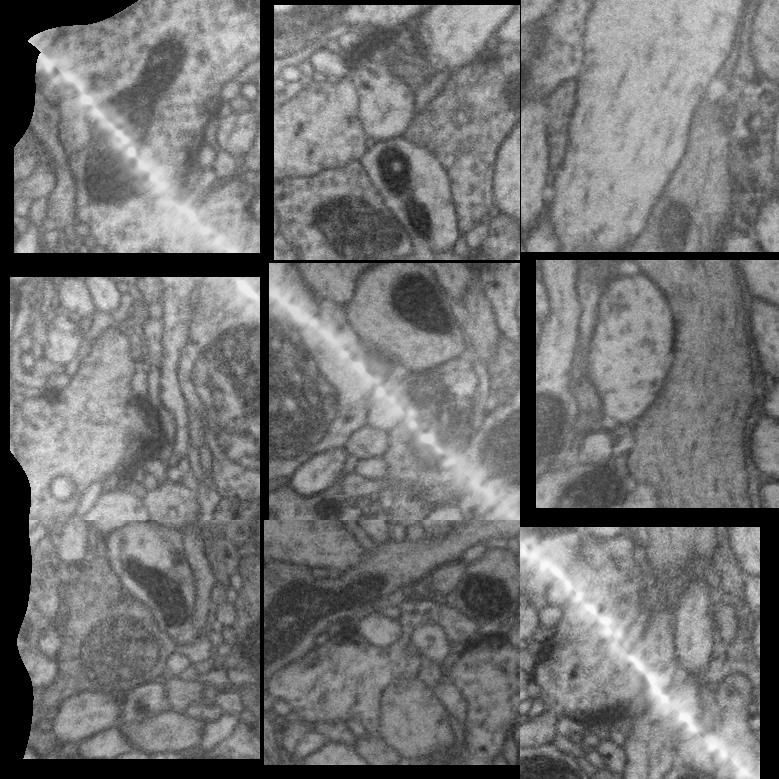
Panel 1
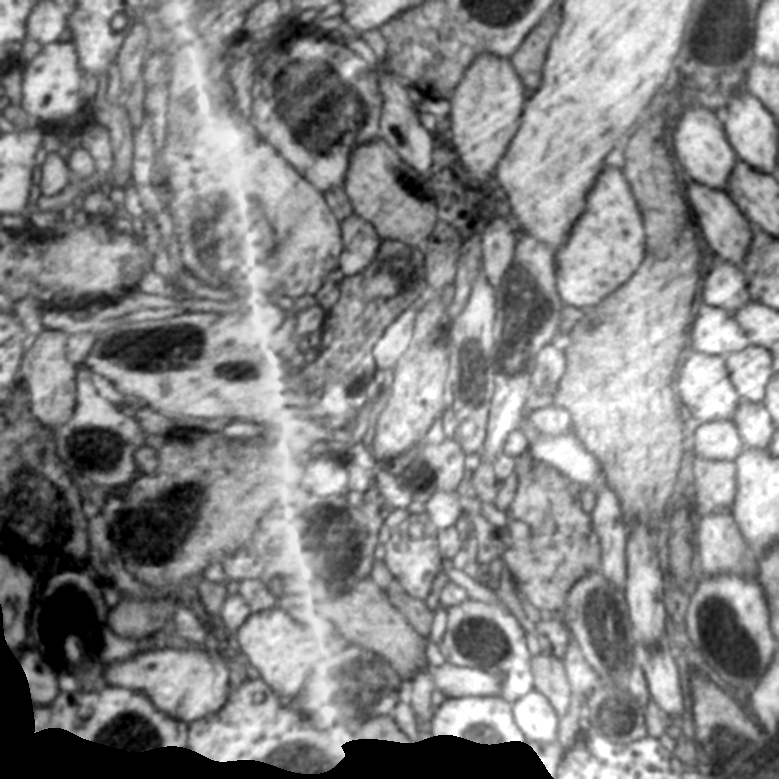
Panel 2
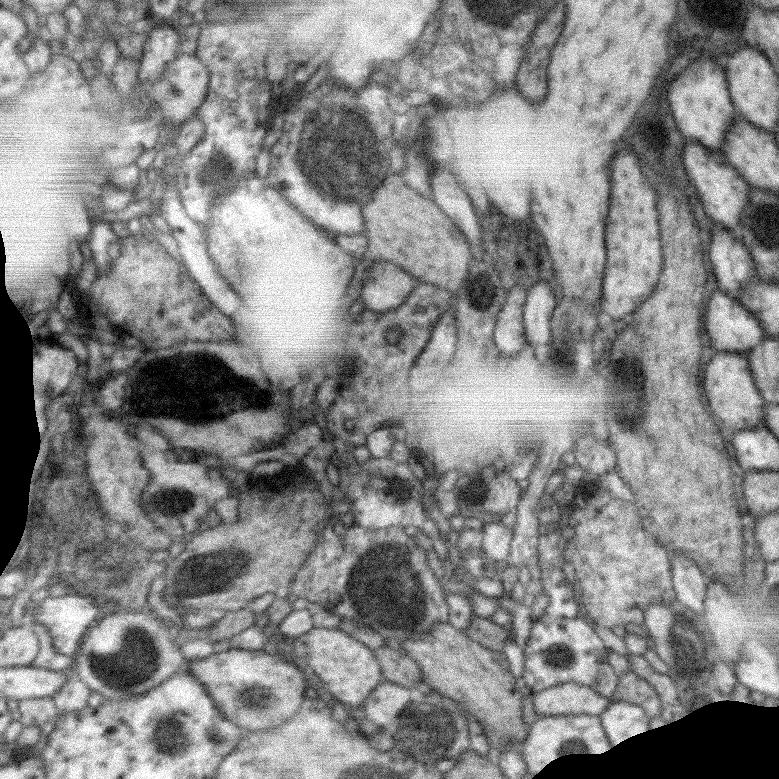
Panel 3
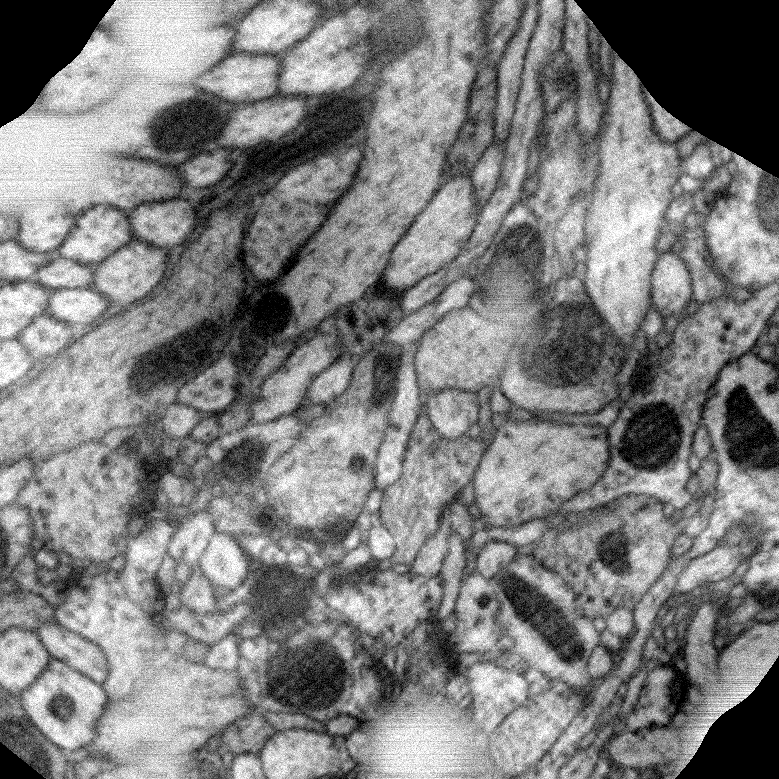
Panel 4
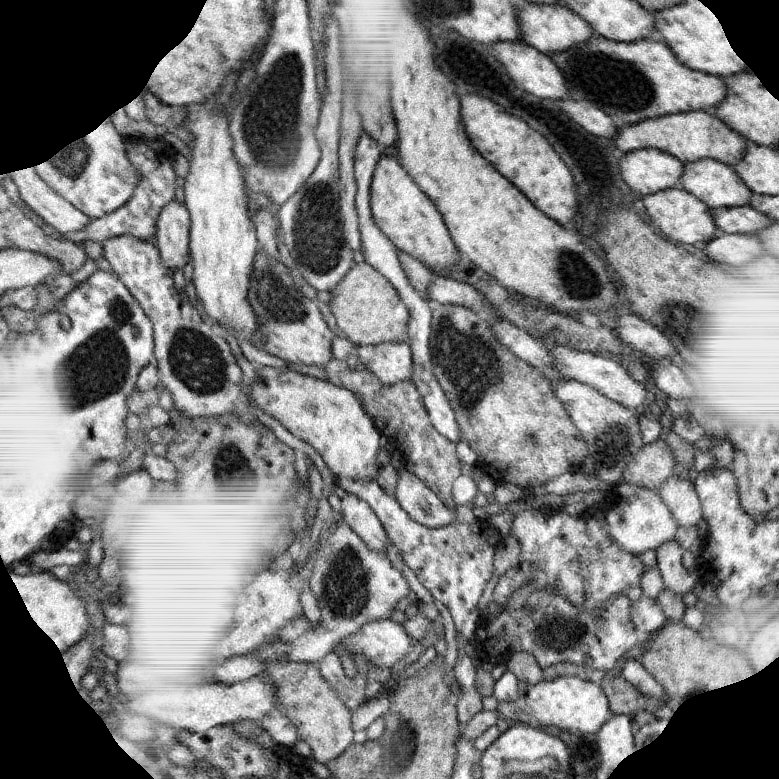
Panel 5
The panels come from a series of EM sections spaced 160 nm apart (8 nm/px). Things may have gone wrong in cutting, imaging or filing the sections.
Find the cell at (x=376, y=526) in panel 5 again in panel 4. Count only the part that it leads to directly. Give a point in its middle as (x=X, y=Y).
(x=492, y=556)

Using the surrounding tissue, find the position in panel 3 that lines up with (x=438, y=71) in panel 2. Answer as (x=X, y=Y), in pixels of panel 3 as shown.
(x=452, y=87)

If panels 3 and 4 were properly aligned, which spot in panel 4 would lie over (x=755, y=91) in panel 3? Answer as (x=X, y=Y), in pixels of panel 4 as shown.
(x=254, y=36)

